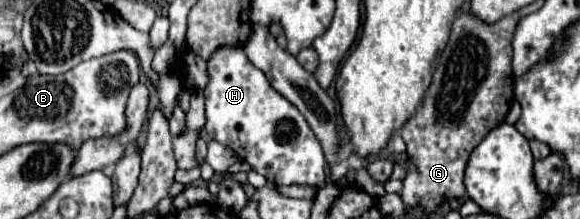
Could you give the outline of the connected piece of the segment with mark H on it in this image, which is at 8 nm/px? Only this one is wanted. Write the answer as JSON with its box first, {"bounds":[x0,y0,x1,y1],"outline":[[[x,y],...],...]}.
{"bounds":[204,45,326,187],"outline":[[[224,45],[210,55],[206,67],[210,77],[204,89],[206,135],[230,147],[272,185],[310,183],[322,187],[326,171],[320,141],[302,113],[276,89],[272,89],[266,75],[248,61],[244,49]]]}

